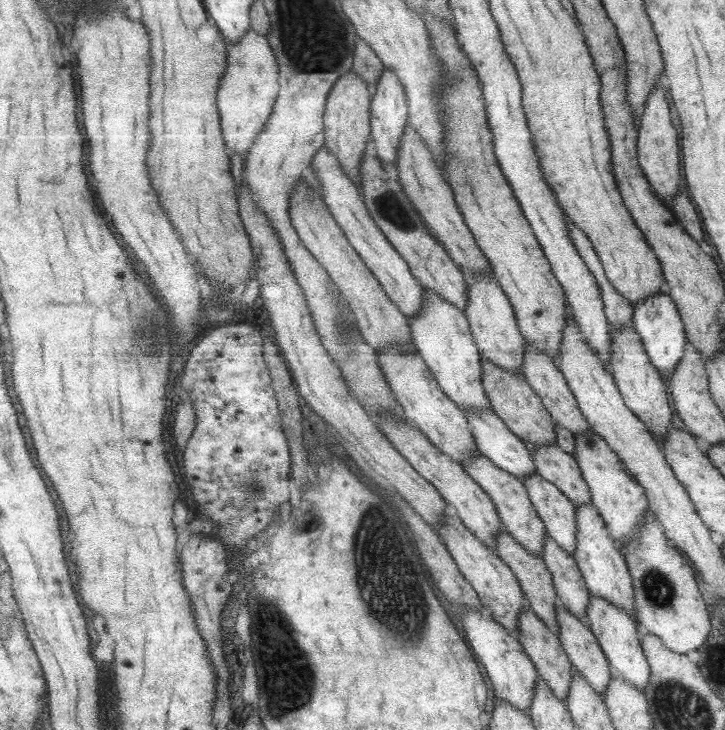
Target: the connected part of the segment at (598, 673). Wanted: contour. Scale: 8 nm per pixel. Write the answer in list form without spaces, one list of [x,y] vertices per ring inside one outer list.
[[[561,603],[556,606],[556,621],[558,638],[574,670],[578,670],[598,694],[604,695],[614,671],[591,628]]]

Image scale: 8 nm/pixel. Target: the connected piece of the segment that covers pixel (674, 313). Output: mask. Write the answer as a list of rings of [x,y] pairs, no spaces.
[[[658,292],[644,302],[638,302],[633,310],[633,328],[642,338],[642,344],[650,358],[650,362],[658,368],[664,381],[668,383],[668,376],[674,372],[674,366],[682,360],[684,348],[687,344],[687,334],[678,306],[667,292]]]

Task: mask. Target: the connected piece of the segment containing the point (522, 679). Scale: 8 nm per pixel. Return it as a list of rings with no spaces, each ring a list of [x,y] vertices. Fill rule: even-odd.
[[[466,606],[451,608],[456,613],[457,624],[462,624],[459,628],[463,628],[472,652],[484,664],[493,682],[495,698],[510,702],[518,711],[529,714],[530,702],[534,698],[534,684],[539,680],[539,674],[532,659],[524,652],[518,637],[492,619],[487,612],[478,612]]]

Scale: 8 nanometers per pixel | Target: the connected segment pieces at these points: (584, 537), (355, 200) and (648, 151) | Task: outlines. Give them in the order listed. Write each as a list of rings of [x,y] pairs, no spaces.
[[[593,504],[576,506],[576,538],[574,540],[575,554],[573,557],[591,594],[604,598],[604,600],[612,602],[614,606],[632,614],[636,624],[638,624],[640,639],[642,639],[648,632],[642,623],[636,619],[634,587],[632,587],[632,577],[626,559],[620,548],[615,545],[604,519]]]
[[[324,146],[314,156],[313,165],[310,166],[306,174],[314,173],[314,171],[320,175],[322,183],[324,183],[326,204],[349,235],[350,242],[358,249],[362,258],[365,258],[368,266],[377,274],[377,277],[381,279],[381,283],[385,286],[390,298],[408,317],[416,316],[418,310],[421,310],[422,302],[425,301],[425,286],[422,286],[421,281],[413,274],[409,263],[394,248],[388,235],[370,212],[361,187],[354,182],[354,178],[350,178],[350,174],[346,174],[345,167],[342,165],[342,160],[338,158],[338,154],[334,154],[334,151]]]
[[[654,84],[656,88],[646,98],[646,108],[642,110],[642,116],[635,120],[637,123],[637,153],[640,167],[653,186],[659,200],[674,213],[675,218],[687,230],[688,234],[697,242],[704,240],[704,228],[700,215],[694,204],[680,191],[682,180],[682,165],[680,165],[680,138],[670,119],[670,106],[664,96],[663,85]]]

